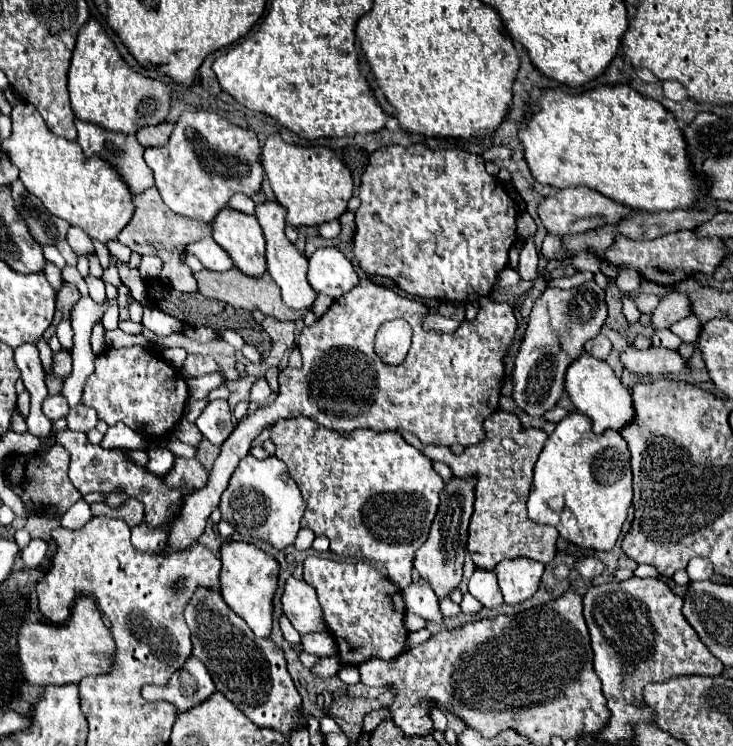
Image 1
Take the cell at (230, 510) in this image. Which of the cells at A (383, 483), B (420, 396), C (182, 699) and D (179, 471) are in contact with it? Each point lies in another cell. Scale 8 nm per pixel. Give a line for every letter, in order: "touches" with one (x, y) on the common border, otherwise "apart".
A: touches (296, 485)
B: touches (230, 478)
C: apart
D: apart

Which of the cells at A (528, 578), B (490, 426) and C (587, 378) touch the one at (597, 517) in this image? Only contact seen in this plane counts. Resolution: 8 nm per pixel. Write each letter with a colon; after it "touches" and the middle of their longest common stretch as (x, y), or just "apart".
A: apart
B: touches (528, 494)
C: touches (590, 424)

